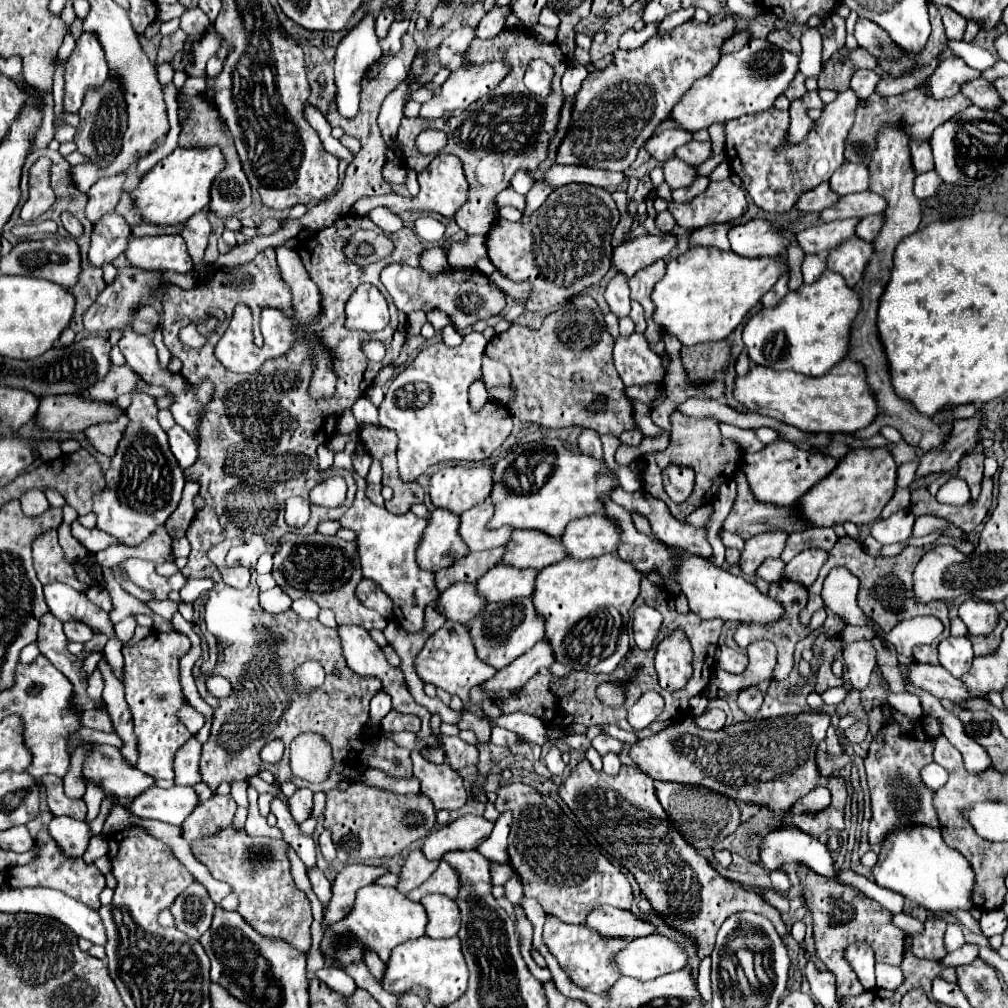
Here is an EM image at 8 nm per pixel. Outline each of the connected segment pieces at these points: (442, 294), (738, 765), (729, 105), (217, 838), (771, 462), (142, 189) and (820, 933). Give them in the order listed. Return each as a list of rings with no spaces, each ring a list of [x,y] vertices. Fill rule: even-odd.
[[[392,263],[386,265],[380,273],[380,281],[388,289],[390,297],[394,299],[394,305],[402,313],[412,311],[432,311],[440,309],[444,311],[458,331],[464,327],[474,325],[480,319],[490,319],[492,315],[498,315],[504,307],[504,293],[478,269],[448,269],[444,273],[430,275],[424,269],[414,269],[404,263]]]
[[[800,713],[764,719],[760,723],[736,723],[720,731],[704,731],[688,717],[670,723],[656,735],[638,739],[638,743],[630,747],[630,759],[658,781],[704,785],[736,801],[770,807],[776,815],[784,815],[804,833],[818,837],[826,829],[840,831],[844,827],[844,781],[840,777],[820,777],[814,763],[816,747],[826,737],[828,725],[828,713]],[[818,785],[826,785],[832,791],[832,805],[816,817],[790,815],[794,801],[808,795]]]
[[[764,39],[748,41],[740,51],[724,55],[712,69],[712,73],[708,73],[708,77],[696,81],[672,109],[670,117],[686,131],[698,131],[710,127],[712,123],[724,123],[744,113],[764,111],[772,107],[776,97],[788,89],[790,81],[798,73],[798,61],[798,55],[780,51],[776,53],[778,67],[774,71],[774,45]]]
[[[232,825],[216,831],[210,837],[202,837],[192,841],[190,845],[192,855],[208,867],[210,875],[218,881],[226,881],[232,891],[238,895],[240,905],[238,913],[258,931],[268,937],[284,937],[290,945],[296,945],[302,953],[308,953],[310,949],[310,923],[312,923],[312,911],[306,895],[294,885],[292,871],[290,871],[290,859],[288,859],[288,843],[284,839],[272,839],[272,837],[252,837],[244,829],[234,829]]]
[[[776,439],[768,443],[758,453],[744,455],[744,471],[750,483],[752,493],[760,501],[768,501],[774,505],[792,505],[800,497],[804,497],[816,483],[828,477],[836,467],[836,459],[816,449],[800,449],[790,441]]]
[[[218,145],[214,147],[176,147],[152,171],[148,171],[138,187],[130,193],[142,219],[156,225],[184,223],[210,203],[210,187],[216,175],[226,167],[226,157]]]
[[[796,863],[796,873],[802,881],[804,901],[806,901],[806,907],[810,909],[812,921],[814,921],[816,957],[830,973],[834,973],[836,993],[840,997],[854,997],[854,995],[864,993],[864,987],[862,987],[858,975],[854,973],[852,965],[844,959],[848,945],[868,943],[874,951],[876,961],[888,963],[888,965],[900,965],[906,933],[892,923],[892,913],[888,909],[884,909],[880,903],[866,897],[864,893],[860,893],[854,887],[820,877],[818,873],[814,873],[812,869],[808,869],[802,863]]]

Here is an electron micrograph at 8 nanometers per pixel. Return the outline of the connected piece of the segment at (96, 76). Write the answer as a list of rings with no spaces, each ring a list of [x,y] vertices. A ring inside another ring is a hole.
[[[82,31],[76,47],[66,63],[66,85],[64,85],[64,109],[78,111],[82,105],[84,91],[88,87],[98,87],[108,77],[108,61],[104,49],[92,31]]]

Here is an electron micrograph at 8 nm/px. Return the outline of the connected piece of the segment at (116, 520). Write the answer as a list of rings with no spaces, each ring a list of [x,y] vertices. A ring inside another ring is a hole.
[[[136,395],[126,415],[130,425],[104,473],[106,489],[92,497],[92,513],[96,515],[96,529],[116,537],[122,545],[138,547],[174,513],[186,479],[182,481],[182,469],[170,451],[168,435],[158,423],[156,399],[150,395]]]

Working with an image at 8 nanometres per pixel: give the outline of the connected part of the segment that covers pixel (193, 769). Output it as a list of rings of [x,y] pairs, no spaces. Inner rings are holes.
[[[192,737],[192,741],[188,741],[188,745],[184,745],[180,753],[176,753],[176,777],[174,777],[176,785],[196,785],[202,781],[198,765],[200,747],[202,745],[196,741],[196,737]]]

